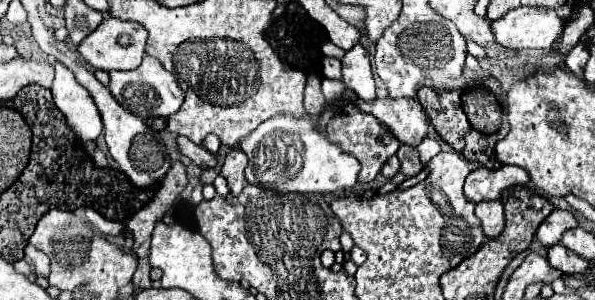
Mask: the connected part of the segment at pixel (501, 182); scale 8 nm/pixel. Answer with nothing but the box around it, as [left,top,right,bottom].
[465,165,529,201]

